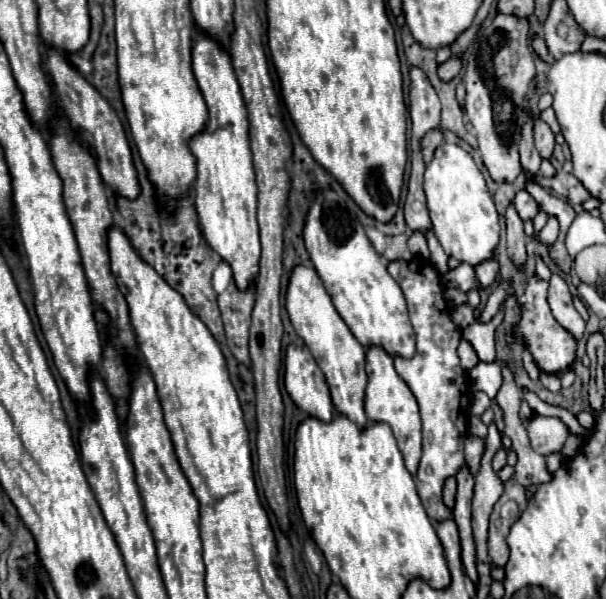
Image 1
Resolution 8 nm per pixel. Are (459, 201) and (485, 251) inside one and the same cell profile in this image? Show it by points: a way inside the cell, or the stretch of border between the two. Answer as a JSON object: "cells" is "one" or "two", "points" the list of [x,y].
{"cells":"one","points":[[480,226]]}

